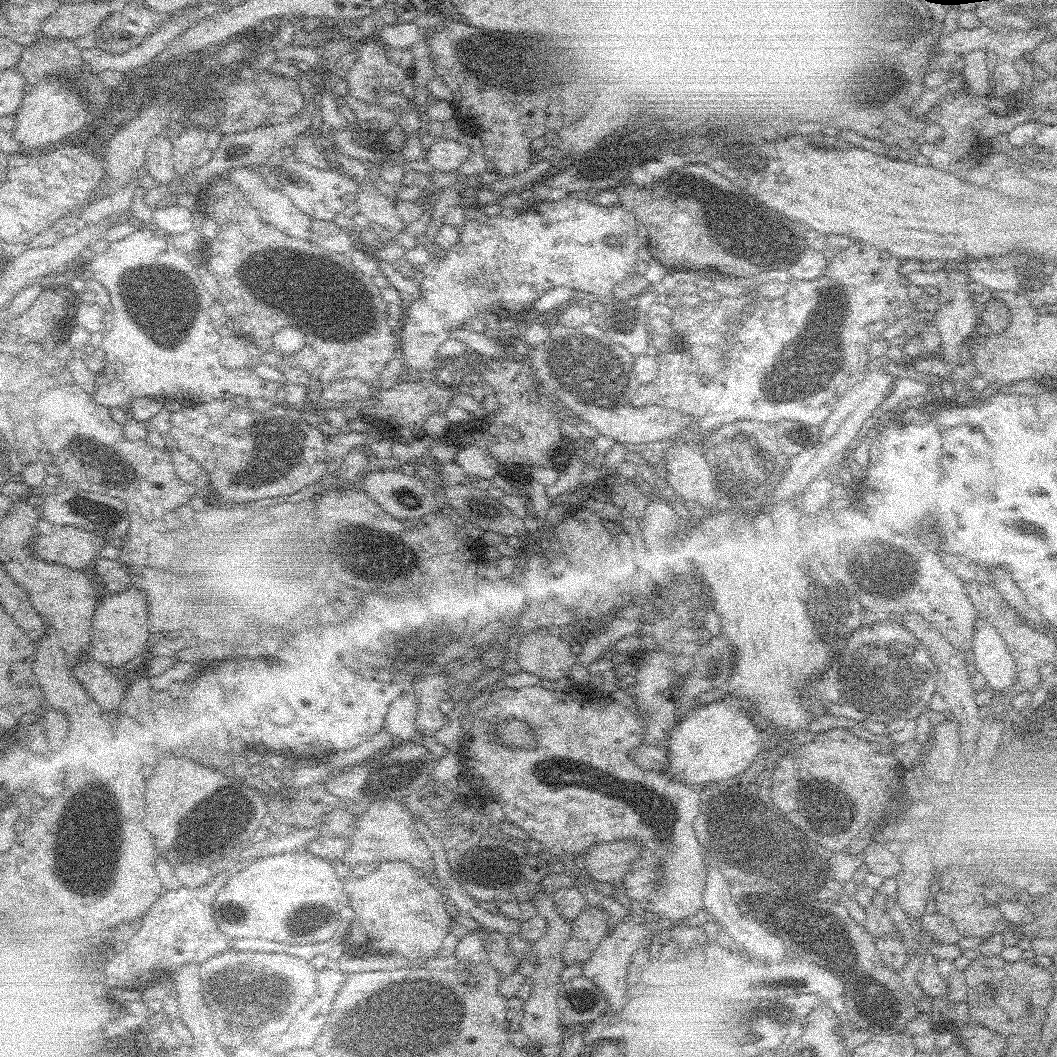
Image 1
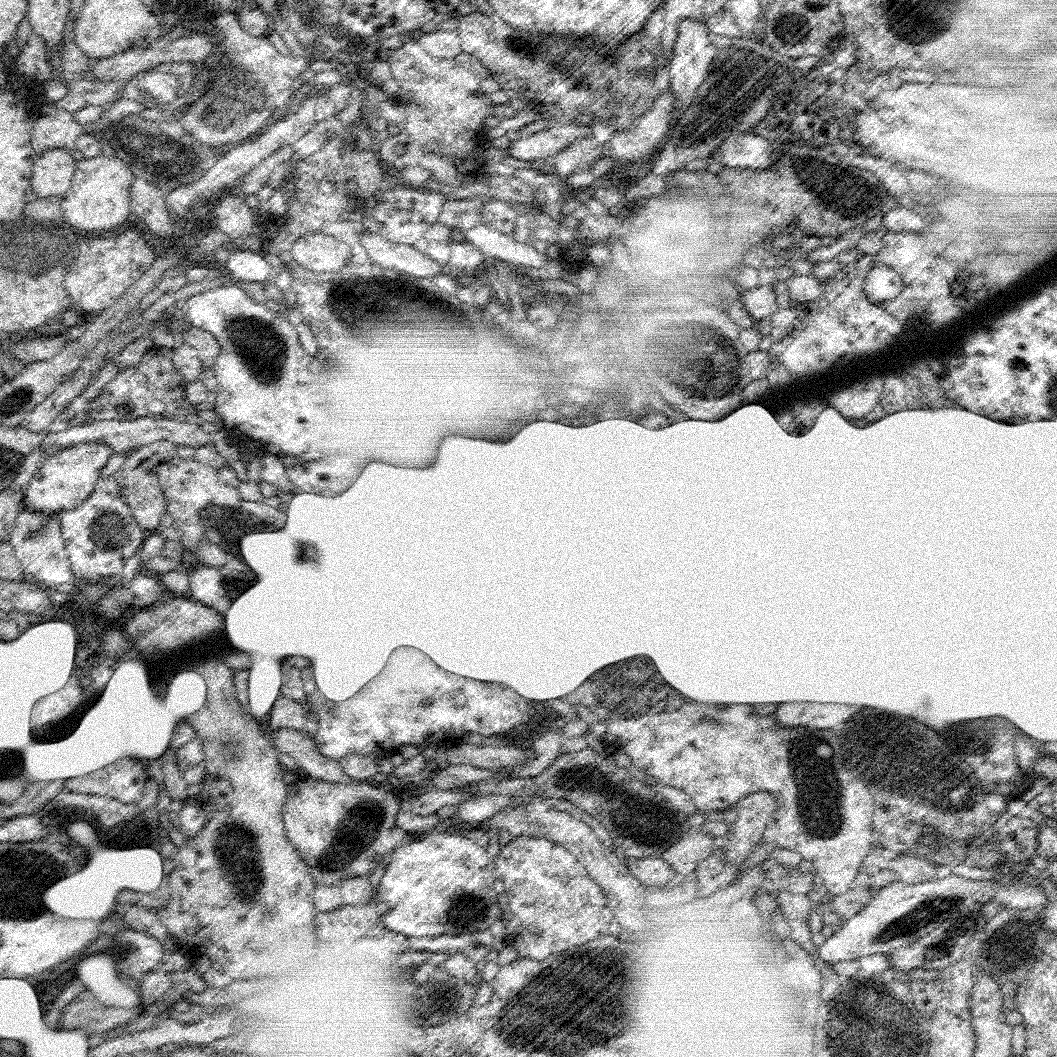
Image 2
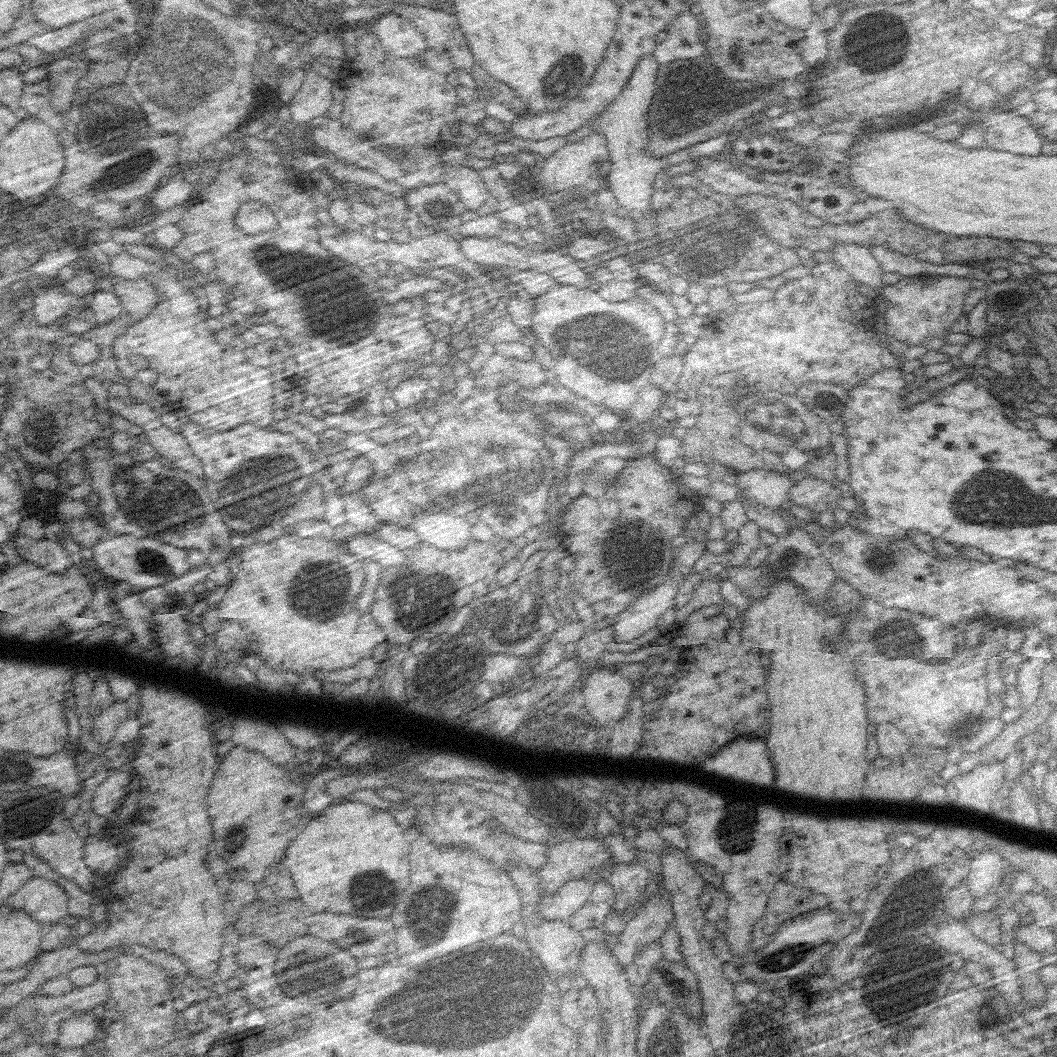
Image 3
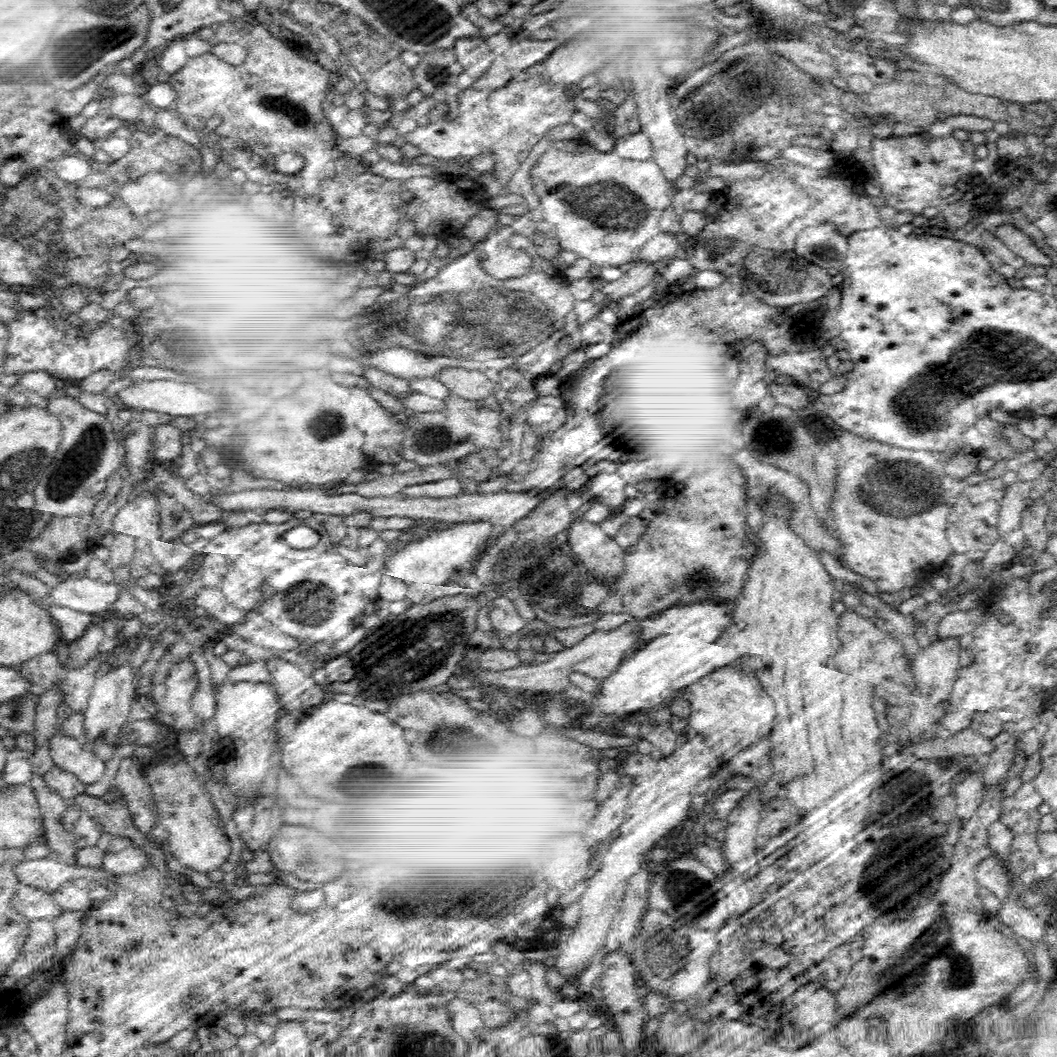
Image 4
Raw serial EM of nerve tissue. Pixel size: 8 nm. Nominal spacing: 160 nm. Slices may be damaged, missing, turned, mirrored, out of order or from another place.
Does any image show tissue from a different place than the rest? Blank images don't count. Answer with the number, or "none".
none

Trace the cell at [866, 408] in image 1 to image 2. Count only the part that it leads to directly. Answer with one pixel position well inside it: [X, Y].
[856, 398]

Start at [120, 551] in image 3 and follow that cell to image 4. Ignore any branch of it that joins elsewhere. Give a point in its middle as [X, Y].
[174, 399]

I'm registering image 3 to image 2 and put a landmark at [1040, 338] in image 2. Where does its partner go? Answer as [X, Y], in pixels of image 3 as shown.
[974, 438]

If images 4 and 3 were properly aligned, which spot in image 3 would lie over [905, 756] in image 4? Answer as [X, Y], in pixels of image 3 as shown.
[907, 856]

